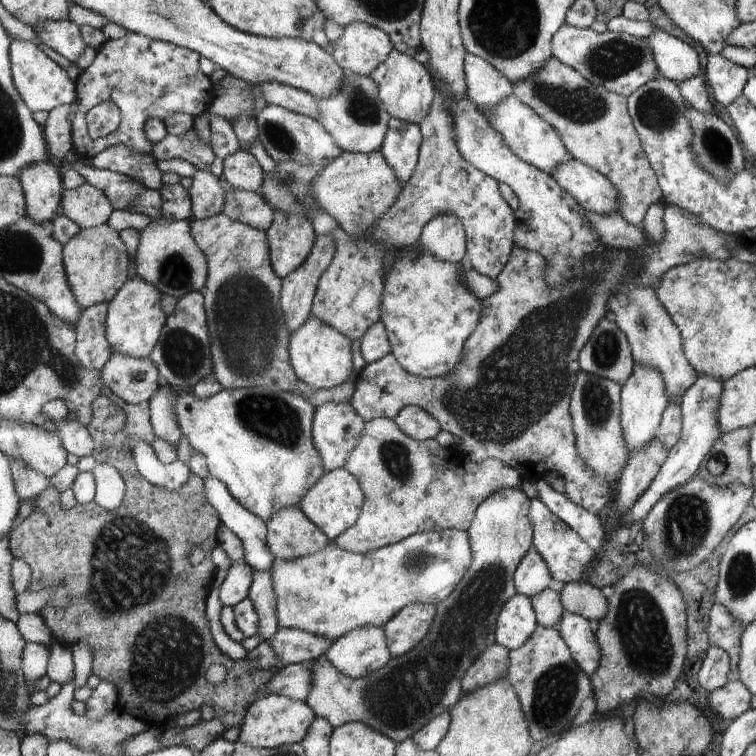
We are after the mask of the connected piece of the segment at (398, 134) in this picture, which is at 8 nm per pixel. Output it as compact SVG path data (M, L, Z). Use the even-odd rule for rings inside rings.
M391 118L386 141L381 147L383 156L394 167L404 185L415 174L422 148L422 128L419 124Z

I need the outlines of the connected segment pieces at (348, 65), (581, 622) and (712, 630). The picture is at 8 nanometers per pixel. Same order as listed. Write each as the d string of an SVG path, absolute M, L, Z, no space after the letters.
M353 23L344 28L332 54L346 72L370 75L394 50L385 31L367 23Z
M563 611L558 625L555 625L554 629L563 639L573 662L589 678L599 662L594 624L575 613Z
M713 603L709 609L707 636L709 646L720 648L727 654L732 679L737 679L738 654L740 647L740 627L721 605Z

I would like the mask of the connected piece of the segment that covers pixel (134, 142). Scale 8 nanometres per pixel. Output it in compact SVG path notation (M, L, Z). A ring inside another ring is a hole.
M128 31L120 39L109 39L96 54L96 59L77 76L78 106L72 122L73 150L84 159L94 159L100 152L117 145L152 155L154 143L146 134L146 122L151 119L167 120L172 114L185 113L201 116L210 113L216 99L214 83L203 74L201 55L187 47L152 39ZM112 100L121 112L121 123L117 130L93 140L87 130L87 114L97 104Z

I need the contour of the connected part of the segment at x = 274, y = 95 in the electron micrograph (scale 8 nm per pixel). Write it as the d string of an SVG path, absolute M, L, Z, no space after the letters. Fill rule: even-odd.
M262 83L261 88L269 104L286 107L319 121L321 111L318 100L307 91L281 83Z

